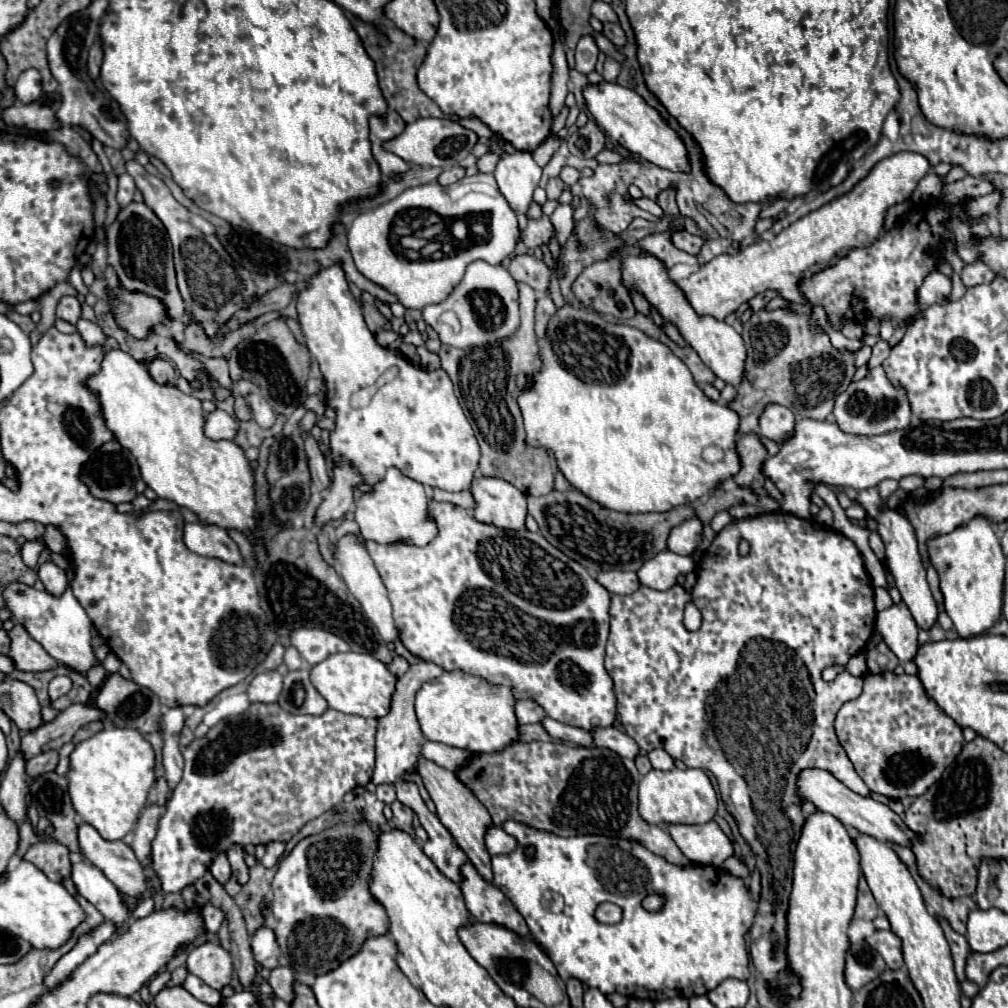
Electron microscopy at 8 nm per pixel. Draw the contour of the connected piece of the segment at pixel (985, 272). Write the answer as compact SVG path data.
M982 261L966 265L962 269L962 281L966 287L974 287L974 285L982 285L982 283L992 283L992 279L996 279L996 273Z

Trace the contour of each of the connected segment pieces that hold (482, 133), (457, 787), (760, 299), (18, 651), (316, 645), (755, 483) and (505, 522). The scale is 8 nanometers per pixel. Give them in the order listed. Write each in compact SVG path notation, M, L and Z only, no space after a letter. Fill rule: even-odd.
M470 117L470 119L458 119L458 123L460 123L462 127L468 127L470 131L474 131L478 137L484 137L484 139L492 137L492 131L490 131L480 119L476 119L476 117L474 117L474 119L472 119L472 117Z
M420 759L420 763L416 763L416 771L420 773L424 787L436 805L436 815L442 821L442 825L450 831L450 835L456 839L460 849L468 855L468 859L478 869L478 873L486 881L492 881L490 855L488 855L486 845L484 845L484 829L492 823L486 807L472 795L472 791L468 791L468 787L464 787L464 783L460 783L460 779L456 779L454 771L448 771L444 767L436 767L436 763L428 763L428 759Z
M766 291L766 293L760 293L760 295L756 295L756 297L752 297L750 301L748 301L748 305L750 305L750 309L752 311L760 311L770 299L774 299L776 297L776 293L772 293L772 291Z
M14 625L8 633L10 637L10 651L8 657L14 661L14 667L20 671L46 671L54 669L58 663L40 647L22 625Z
M296 629L292 631L290 641L310 665L320 663L328 655L350 651L344 639L340 639L334 633L322 631L322 629Z
M738 435L736 437L736 451L740 457L740 471L733 480L741 487L750 487L755 493L767 495L764 488L765 477L762 474L762 461L766 459L768 451L760 443L758 435Z
M476 475L470 493L474 497L474 519L502 529L524 529L526 495L504 479Z

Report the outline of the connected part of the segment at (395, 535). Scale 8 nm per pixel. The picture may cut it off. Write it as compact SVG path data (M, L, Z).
M390 467L384 479L372 485L372 491L362 493L354 509L354 519L360 525L360 533L366 541L372 539L378 543L394 543L408 539L412 545L426 545L436 537L436 525L428 521L426 507L428 495L424 485L402 475L398 467Z

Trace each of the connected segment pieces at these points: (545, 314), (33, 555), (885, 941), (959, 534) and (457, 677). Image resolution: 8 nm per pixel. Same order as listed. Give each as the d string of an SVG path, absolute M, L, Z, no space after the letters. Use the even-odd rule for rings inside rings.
M540 295L536 301L536 335L538 335L538 339L544 337L546 323L554 313L556 313L556 305L550 299L550 295Z
M44 537L26 541L26 543L22 545L22 559L24 559L24 563L26 563L30 569L34 569L34 567L38 565L38 557L40 557L40 553L42 553L44 549L46 549Z
M874 931L870 937L866 937L866 943L882 955L882 959L890 969L902 969L904 959L898 935L892 935L892 931Z
M976 515L976 519L970 519L964 527L956 527L956 531L948 535L928 539L926 547L928 559L940 577L944 609L954 621L958 635L972 637L990 629L994 621L1000 617L1006 563L994 525L986 517Z
M444 673L440 681L434 679L424 683L416 693L416 717L426 739L470 749L474 753L500 751L518 737L514 697L510 689L496 689L484 679L464 673Z

